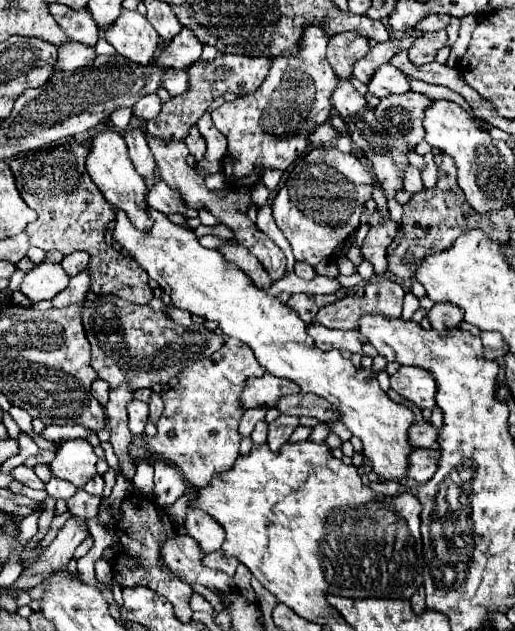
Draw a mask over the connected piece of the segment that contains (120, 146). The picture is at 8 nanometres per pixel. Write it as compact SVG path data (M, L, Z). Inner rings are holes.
M102 131L100 135L88 139L88 147L90 147L90 153L86 157L86 171L90 179L94 181L94 185L102 191L108 203L122 209L128 215L128 219L132 221L136 229L148 231L152 227L152 219L146 213L148 203L144 199L144 193L148 191L148 187L146 183L142 183L142 177L136 173L132 161L128 159L128 153L126 153L128 149L122 135L116 131Z

